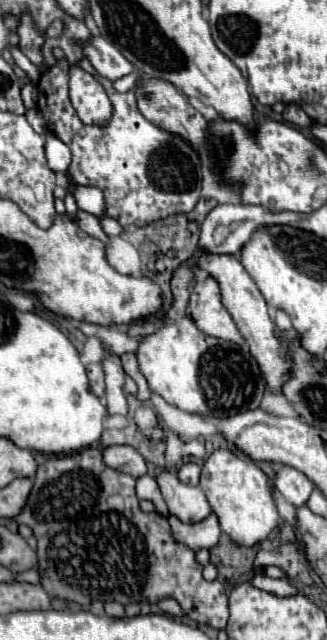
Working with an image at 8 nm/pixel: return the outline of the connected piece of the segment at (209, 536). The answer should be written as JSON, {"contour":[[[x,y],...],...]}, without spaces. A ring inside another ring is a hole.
{"contour":[[[210,514],[206,520],[198,524],[184,524],[174,516],[168,516],[168,522],[172,528],[174,540],[182,542],[184,546],[190,546],[192,550],[200,550],[200,548],[210,550],[212,546],[218,544],[218,538],[222,532],[216,514]]]}

